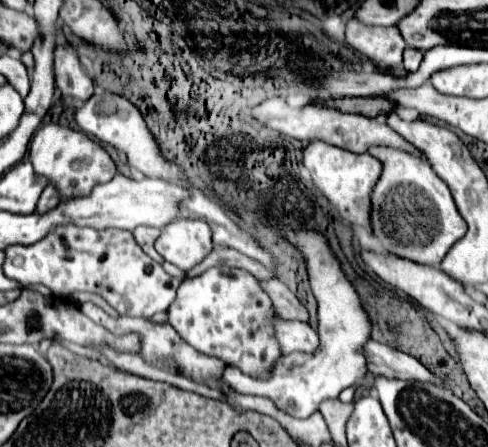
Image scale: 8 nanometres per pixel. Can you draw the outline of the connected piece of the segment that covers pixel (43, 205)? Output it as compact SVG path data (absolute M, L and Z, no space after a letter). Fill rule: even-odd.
M51 185L51 187L47 187L47 189L41 193L35 211L37 211L37 213L47 213L47 211L55 209L55 207L59 205L59 201L61 201L61 195L59 195L59 191L55 189L55 185Z

